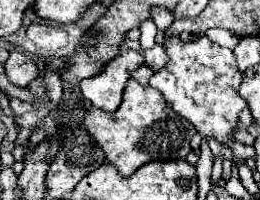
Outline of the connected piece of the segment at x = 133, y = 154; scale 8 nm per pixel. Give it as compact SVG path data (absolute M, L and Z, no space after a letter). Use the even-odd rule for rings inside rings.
M134 79L126 83L124 101L114 113L90 107L84 117L84 125L104 149L106 163L114 163L120 175L124 177L132 175L138 167L150 161L184 159L190 153L190 139L196 133L194 127L186 123L186 119L182 119L176 111L170 111L170 107L166 107L166 99L162 99L160 91L144 87Z

